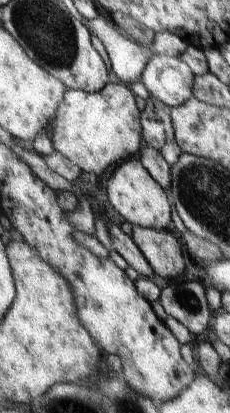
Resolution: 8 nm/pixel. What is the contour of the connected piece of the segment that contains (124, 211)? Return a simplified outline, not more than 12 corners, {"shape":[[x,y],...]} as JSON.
{"shape":[[138,157],[107,182],[111,206],[135,227],[166,229],[172,204]]}

